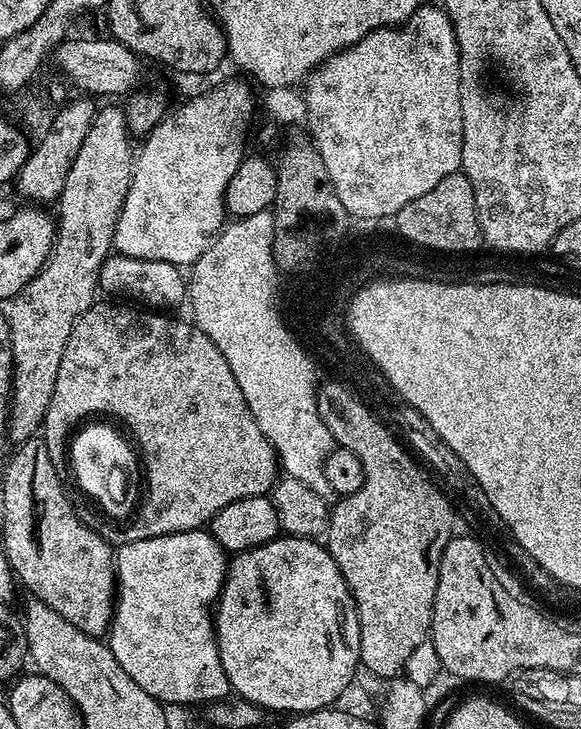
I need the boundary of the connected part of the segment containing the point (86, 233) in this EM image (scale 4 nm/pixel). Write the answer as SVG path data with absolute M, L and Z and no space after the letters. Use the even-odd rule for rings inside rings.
M101 107L97 111L94 122L90 122L90 130L86 133L86 142L82 142L82 150L78 150L78 158L74 158L74 166L70 166L70 174L66 174L66 186L62 186L62 194L58 201L60 220L58 216L55 221L56 239L52 241L52 253L48 255L48 261L42 266L40 273L17 296L13 296L7 305L6 315L13 350L10 407L7 417L9 441L30 440L41 431L44 415L54 394L54 378L58 374L58 362L62 362L62 350L66 350L66 338L70 338L70 330L74 330L74 322L78 322L80 315L97 299L99 274L104 260L113 251L112 239L118 214L126 202L126 194L130 190L132 181L134 163L132 140L134 136L129 131L123 107Z

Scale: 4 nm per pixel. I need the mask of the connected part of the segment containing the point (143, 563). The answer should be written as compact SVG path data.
M197 530L194 532L175 532L169 536L146 538L133 544L121 544L115 553L115 611L112 614L111 627L106 633L106 643L113 652L118 665L134 680L146 694L150 694L164 706L170 704L204 704L211 706L225 699L229 695L226 670L222 670L222 658L218 654L216 629L214 627L214 605L220 599L220 591L224 588L224 575L228 573L228 560L224 547L212 536L211 531Z

